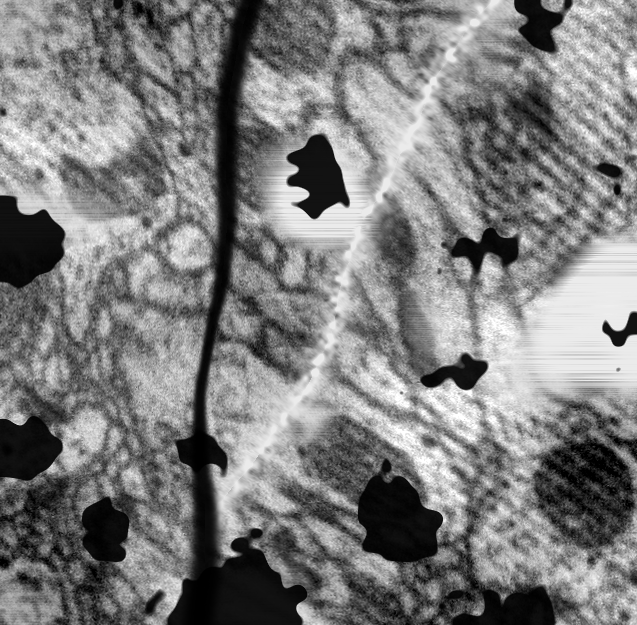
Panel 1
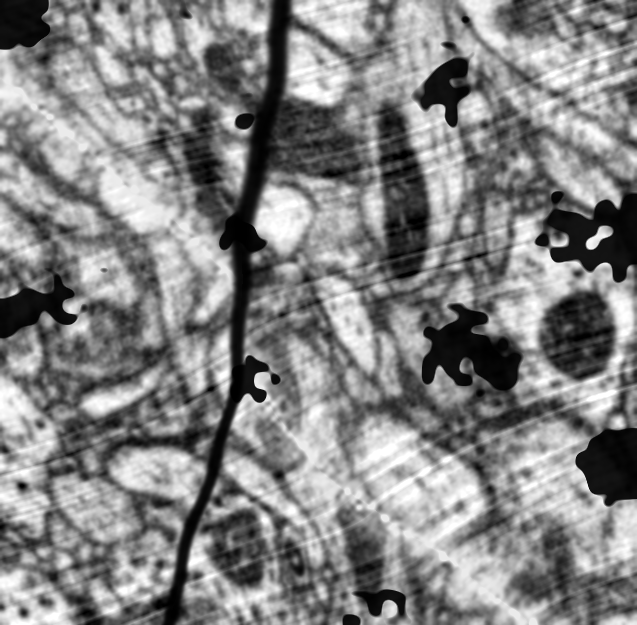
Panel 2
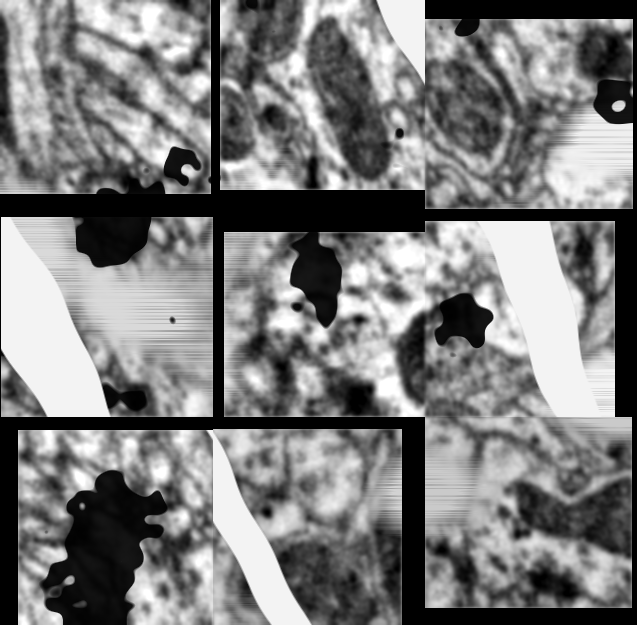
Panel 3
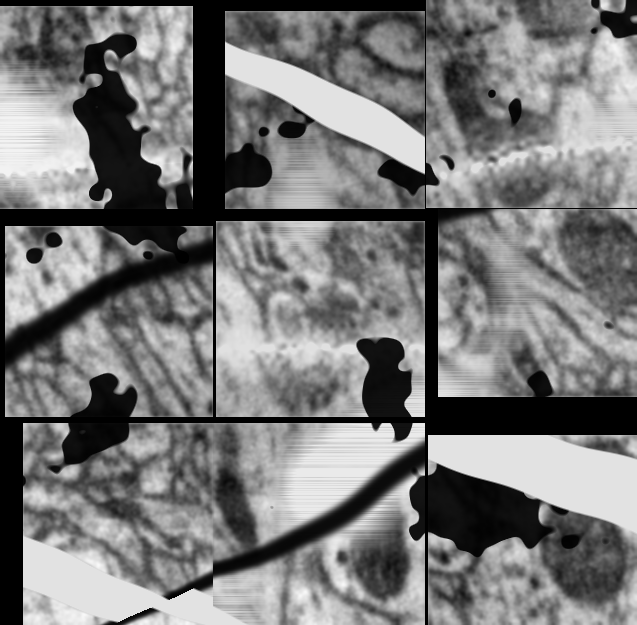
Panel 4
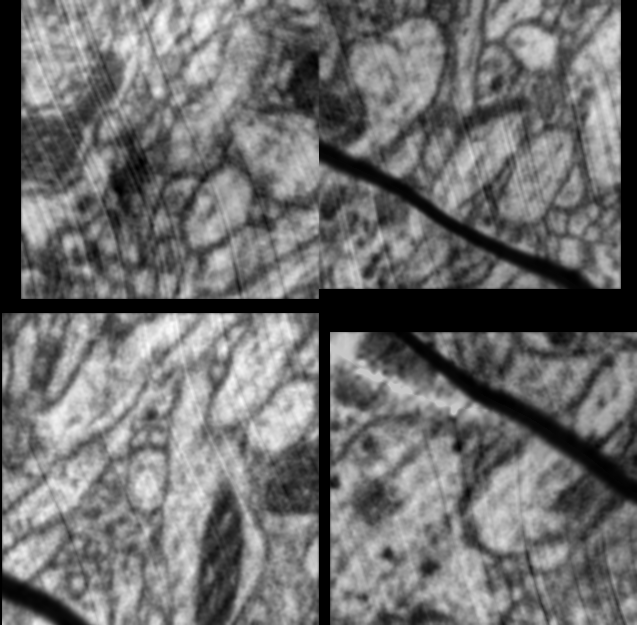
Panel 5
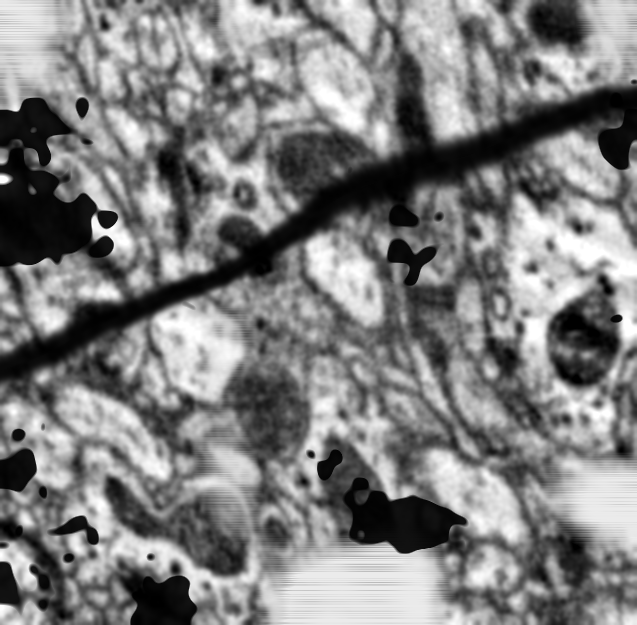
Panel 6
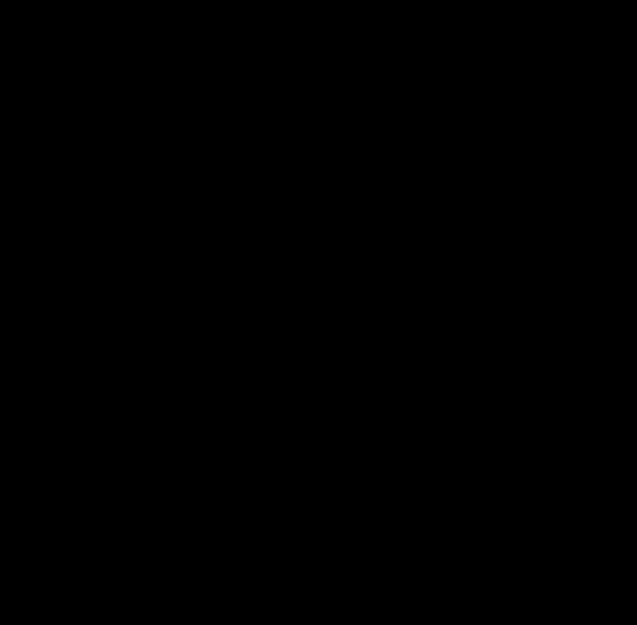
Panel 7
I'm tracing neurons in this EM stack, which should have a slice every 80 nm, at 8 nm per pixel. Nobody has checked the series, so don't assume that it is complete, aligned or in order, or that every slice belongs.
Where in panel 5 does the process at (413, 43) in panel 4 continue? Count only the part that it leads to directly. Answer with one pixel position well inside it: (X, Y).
(223, 201)

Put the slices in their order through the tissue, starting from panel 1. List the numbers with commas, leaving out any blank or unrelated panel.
1, 4, 5, 2, 6, 3

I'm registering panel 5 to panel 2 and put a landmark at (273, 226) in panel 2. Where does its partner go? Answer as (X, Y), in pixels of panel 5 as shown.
(41, 224)

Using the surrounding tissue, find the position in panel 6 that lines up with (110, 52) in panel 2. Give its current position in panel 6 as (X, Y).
(119, 71)

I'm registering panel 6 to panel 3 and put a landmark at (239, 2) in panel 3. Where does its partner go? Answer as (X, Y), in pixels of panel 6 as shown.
(230, 397)

